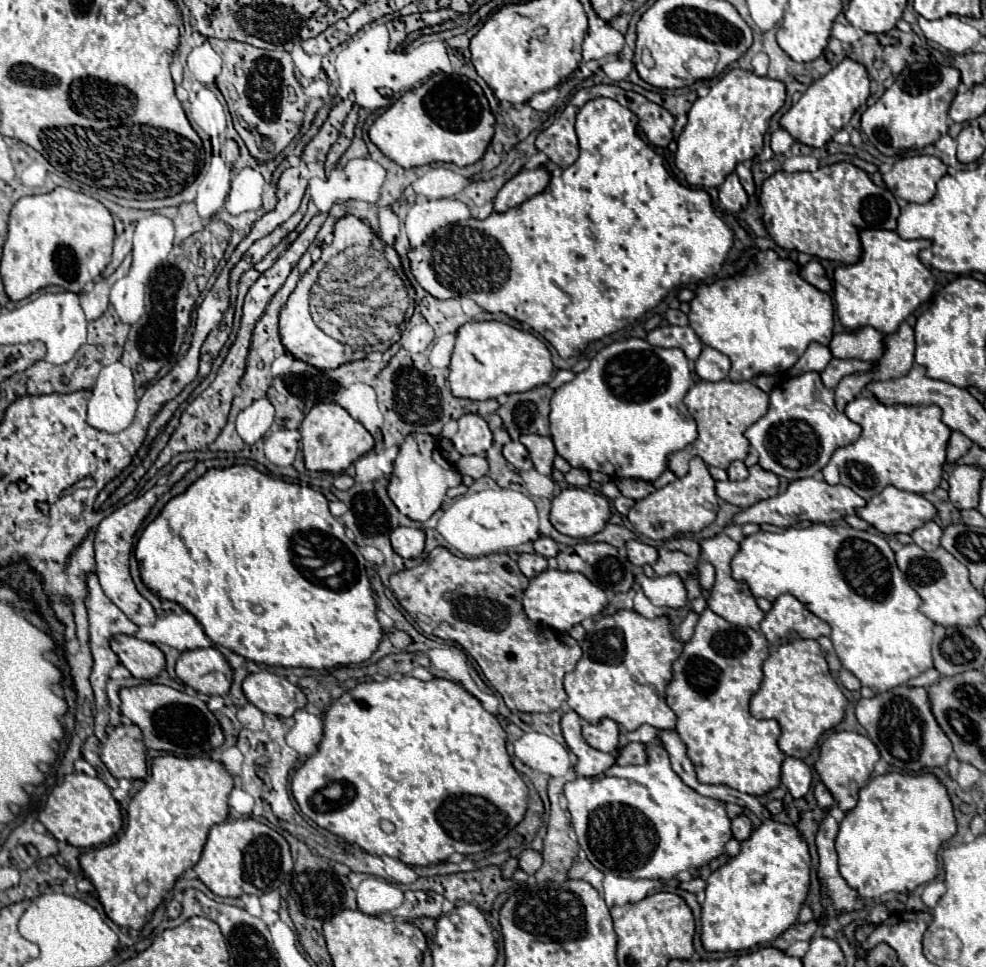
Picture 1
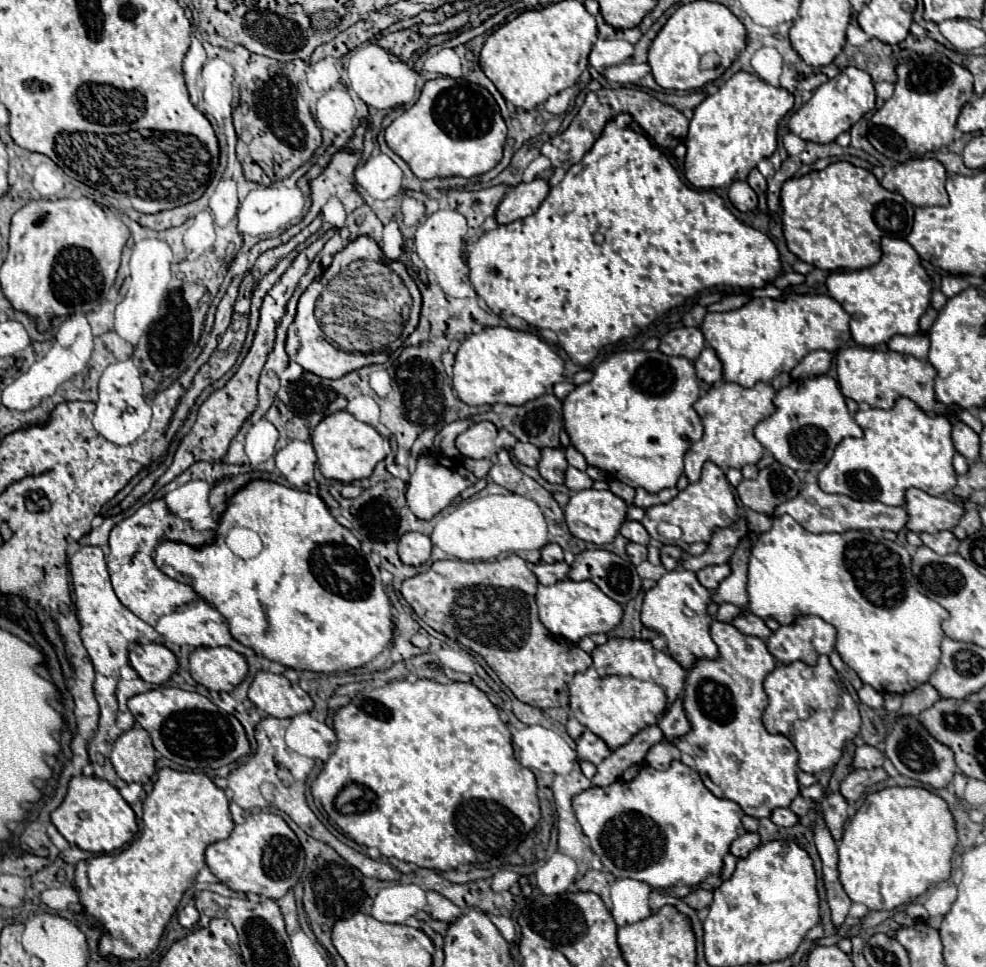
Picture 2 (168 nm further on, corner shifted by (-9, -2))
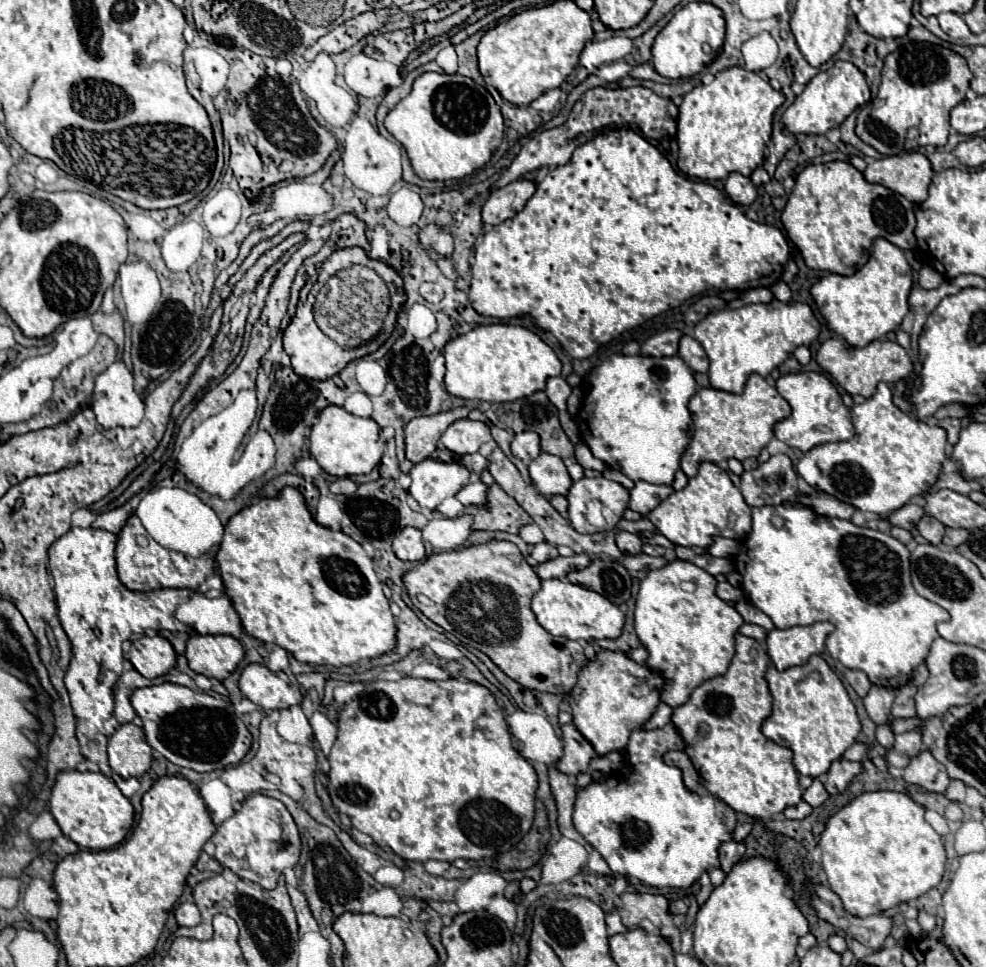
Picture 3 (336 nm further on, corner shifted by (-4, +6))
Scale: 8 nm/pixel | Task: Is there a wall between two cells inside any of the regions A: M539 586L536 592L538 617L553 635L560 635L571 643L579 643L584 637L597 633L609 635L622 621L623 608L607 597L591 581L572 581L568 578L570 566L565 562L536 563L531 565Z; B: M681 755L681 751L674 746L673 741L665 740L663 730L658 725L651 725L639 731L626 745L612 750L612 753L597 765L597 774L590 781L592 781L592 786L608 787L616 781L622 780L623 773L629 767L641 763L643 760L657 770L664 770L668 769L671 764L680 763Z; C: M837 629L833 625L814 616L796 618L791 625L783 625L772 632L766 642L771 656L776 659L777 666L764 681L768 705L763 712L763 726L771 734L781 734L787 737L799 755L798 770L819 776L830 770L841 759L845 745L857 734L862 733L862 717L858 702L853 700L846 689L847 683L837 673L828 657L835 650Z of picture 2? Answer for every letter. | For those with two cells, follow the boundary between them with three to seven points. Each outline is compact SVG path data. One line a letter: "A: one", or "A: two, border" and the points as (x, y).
A: two, border (568, 578), (563, 578), (553, 584), (540, 585)
B: two, border (664, 740), (654, 744), (647, 751), (644, 756), (645, 759)
C: two, border (827, 656), (821, 655), (814, 665), (801, 660), (777, 664)

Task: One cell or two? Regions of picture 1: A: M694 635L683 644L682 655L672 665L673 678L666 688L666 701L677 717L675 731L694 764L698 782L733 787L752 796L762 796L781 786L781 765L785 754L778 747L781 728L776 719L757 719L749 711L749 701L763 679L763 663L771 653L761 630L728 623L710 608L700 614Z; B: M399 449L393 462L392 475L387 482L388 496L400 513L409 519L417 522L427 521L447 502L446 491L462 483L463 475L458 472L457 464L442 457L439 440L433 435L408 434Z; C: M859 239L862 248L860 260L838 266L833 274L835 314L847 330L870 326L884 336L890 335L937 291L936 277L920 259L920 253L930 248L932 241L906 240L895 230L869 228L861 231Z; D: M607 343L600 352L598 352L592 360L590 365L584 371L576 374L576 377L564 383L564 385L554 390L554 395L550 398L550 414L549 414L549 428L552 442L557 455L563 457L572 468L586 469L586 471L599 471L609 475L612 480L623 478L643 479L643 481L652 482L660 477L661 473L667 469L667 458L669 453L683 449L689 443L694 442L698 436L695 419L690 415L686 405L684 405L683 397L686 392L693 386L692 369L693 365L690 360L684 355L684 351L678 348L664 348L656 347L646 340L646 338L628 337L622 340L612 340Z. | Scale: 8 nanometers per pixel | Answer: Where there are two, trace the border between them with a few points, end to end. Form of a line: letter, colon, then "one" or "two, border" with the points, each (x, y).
A: one
B: one
C: one
D: one

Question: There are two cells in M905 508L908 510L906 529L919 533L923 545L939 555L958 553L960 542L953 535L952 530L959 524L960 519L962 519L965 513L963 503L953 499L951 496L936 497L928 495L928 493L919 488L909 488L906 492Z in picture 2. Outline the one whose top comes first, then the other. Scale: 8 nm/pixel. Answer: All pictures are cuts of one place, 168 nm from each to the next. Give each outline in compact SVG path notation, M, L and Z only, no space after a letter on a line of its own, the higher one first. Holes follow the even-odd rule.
M919 488L907 490L905 508L908 510L906 529L919 534L952 531L965 513L964 504L957 499L928 495Z
M938 531L938 533L921 532L919 537L921 537L923 545L939 555L958 553L960 542L953 535L952 531Z

